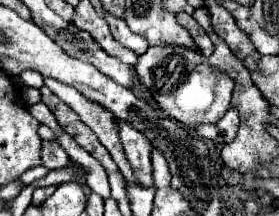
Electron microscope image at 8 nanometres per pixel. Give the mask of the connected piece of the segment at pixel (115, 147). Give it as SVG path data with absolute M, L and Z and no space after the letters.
M46 78L44 80L46 86L62 100L66 102L80 118L86 126L90 126L90 130L98 136L98 140L104 144L104 148L110 152L112 160L116 162L116 166L120 168L120 172L124 174L124 178L132 184L136 184L136 178L134 178L134 172L130 170L130 164L126 160L126 154L122 150L122 144L120 144L120 138L118 138L118 128L116 128L116 122L112 118L112 114L108 110L104 110L102 106L90 102L88 98L84 98L78 90L74 90L72 86L66 86L58 80L52 80L52 78Z

